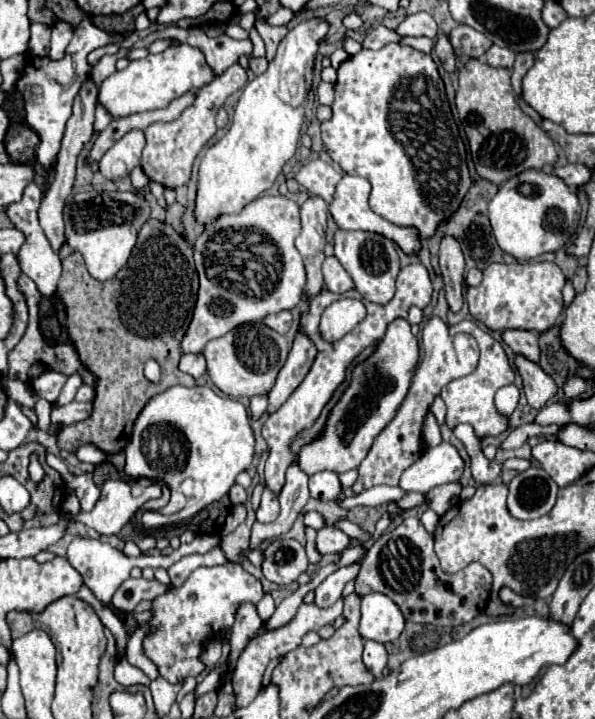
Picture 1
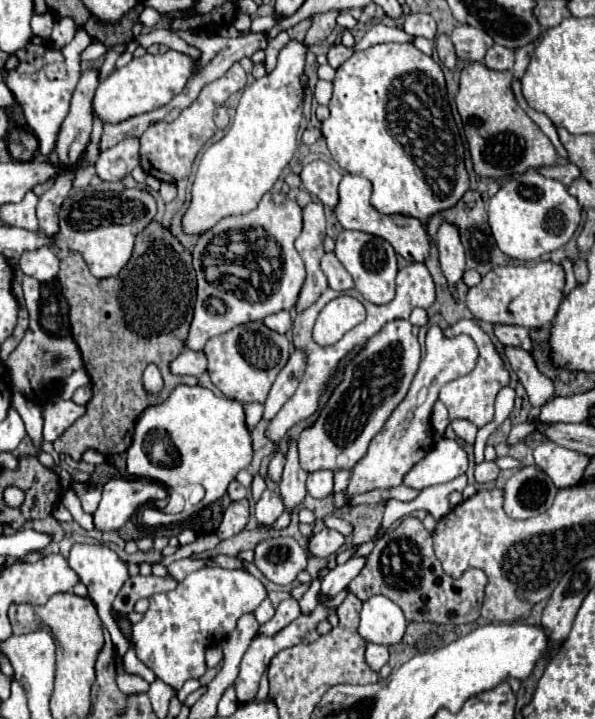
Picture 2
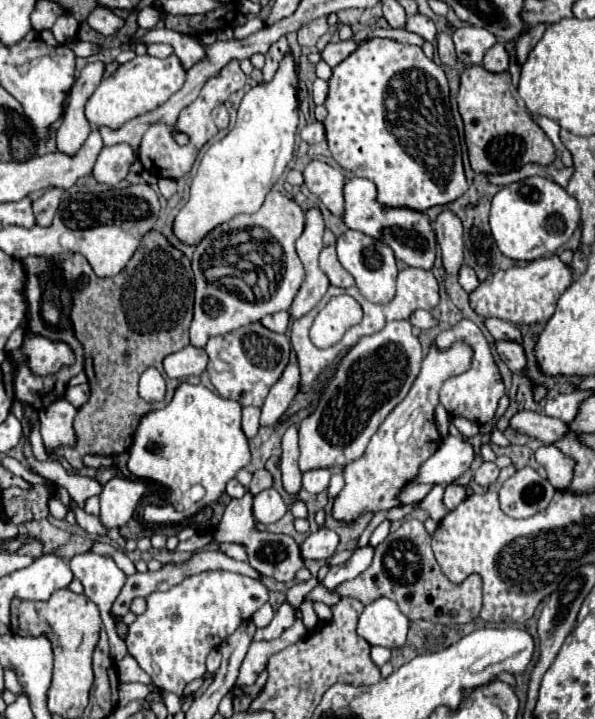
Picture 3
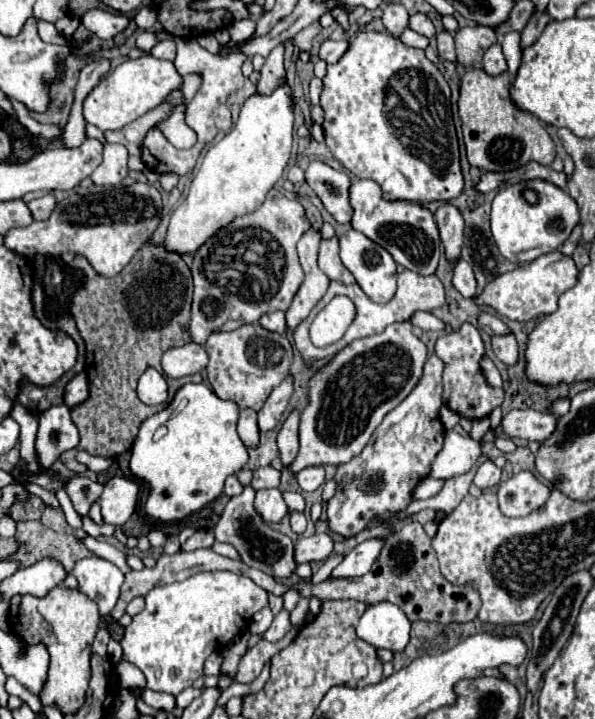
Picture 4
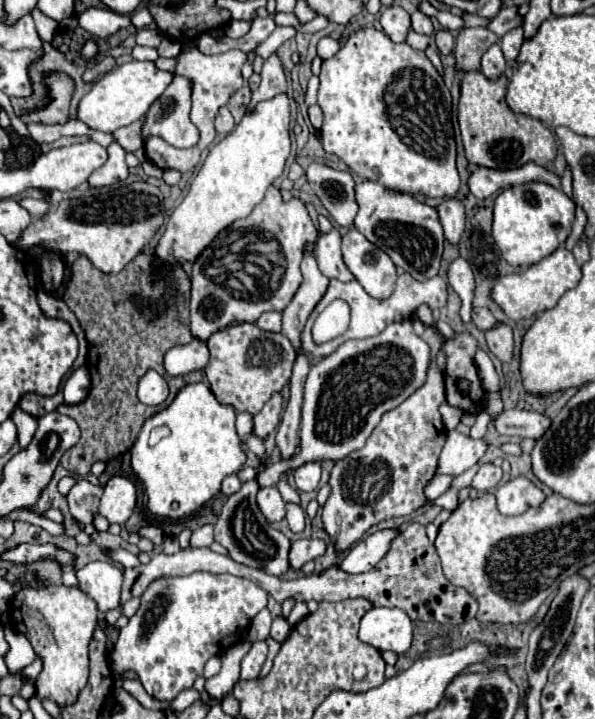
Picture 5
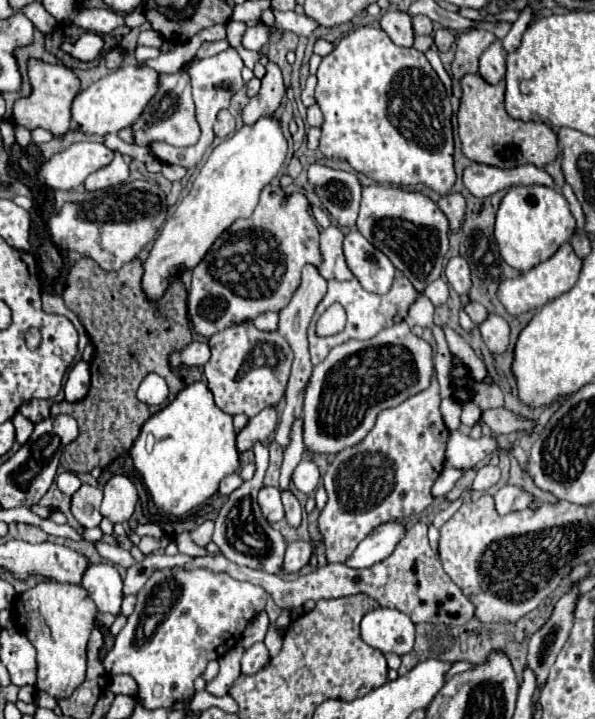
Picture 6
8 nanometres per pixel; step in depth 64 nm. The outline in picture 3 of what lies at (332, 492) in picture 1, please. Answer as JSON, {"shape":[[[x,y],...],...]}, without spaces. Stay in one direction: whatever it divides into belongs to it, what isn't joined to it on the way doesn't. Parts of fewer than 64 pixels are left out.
{"shape":[[[326,468],[308,470],[308,472],[304,472],[302,488],[308,490],[310,494],[318,494],[328,488],[328,480],[330,480],[330,470],[326,470]]]}

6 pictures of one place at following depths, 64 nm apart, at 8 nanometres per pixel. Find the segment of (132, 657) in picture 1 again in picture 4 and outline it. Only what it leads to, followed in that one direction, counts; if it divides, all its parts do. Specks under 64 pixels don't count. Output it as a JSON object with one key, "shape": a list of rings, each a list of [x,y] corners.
{"shape":[[[122,662],[116,666],[116,678],[122,688],[134,688],[134,686],[146,684],[144,674],[134,664],[128,664],[128,662]]]}

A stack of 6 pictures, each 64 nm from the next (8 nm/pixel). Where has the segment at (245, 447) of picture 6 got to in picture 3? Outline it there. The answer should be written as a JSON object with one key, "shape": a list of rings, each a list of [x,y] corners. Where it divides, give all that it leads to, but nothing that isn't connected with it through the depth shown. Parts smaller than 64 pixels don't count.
{"shape":[[[288,364],[282,378],[272,386],[260,414],[260,426],[276,426],[278,420],[288,410],[292,398],[300,386],[300,368],[298,364]]]}

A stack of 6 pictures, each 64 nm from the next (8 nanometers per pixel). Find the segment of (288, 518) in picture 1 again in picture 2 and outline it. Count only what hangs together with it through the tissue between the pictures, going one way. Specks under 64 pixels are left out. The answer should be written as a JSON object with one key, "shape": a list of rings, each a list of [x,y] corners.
{"shape":[[[290,440],[288,444],[288,452],[286,452],[286,464],[284,464],[284,472],[282,472],[282,480],[280,480],[280,494],[284,500],[284,514],[272,524],[274,528],[286,528],[290,522],[290,512],[292,508],[296,508],[302,498],[306,496],[306,472],[300,468],[298,464],[298,448],[296,442]]]}

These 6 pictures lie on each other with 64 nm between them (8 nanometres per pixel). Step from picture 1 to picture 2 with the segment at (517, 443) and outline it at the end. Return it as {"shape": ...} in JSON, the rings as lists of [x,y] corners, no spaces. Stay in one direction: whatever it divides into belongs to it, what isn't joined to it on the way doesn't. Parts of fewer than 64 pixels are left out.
{"shape":[[[525,422],[515,425],[508,438],[508,444],[517,444],[523,441],[523,439],[528,436],[529,434],[535,433],[536,428],[533,422]]]}

